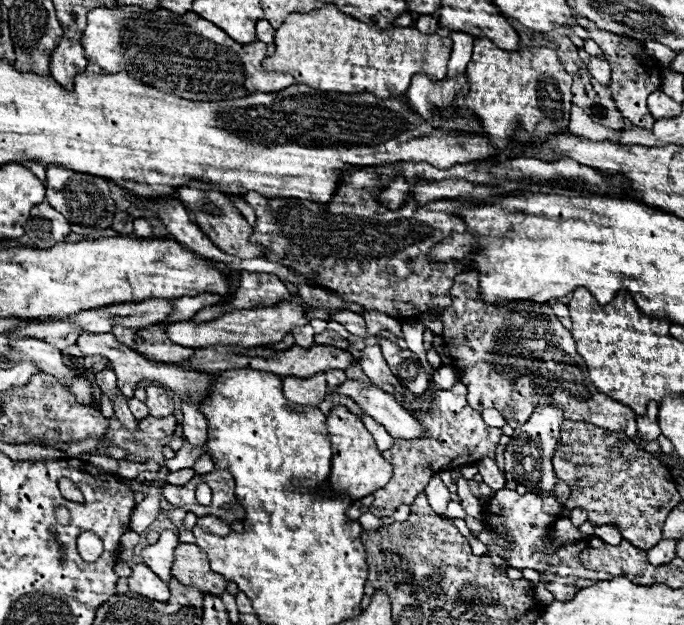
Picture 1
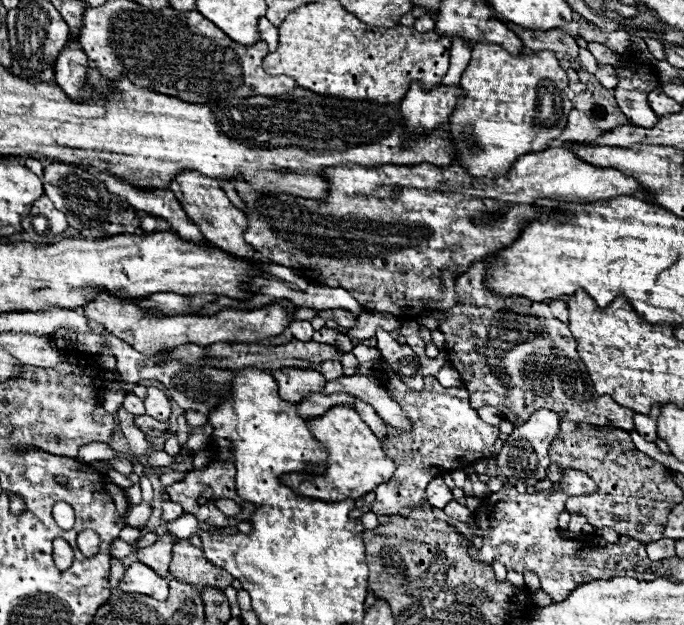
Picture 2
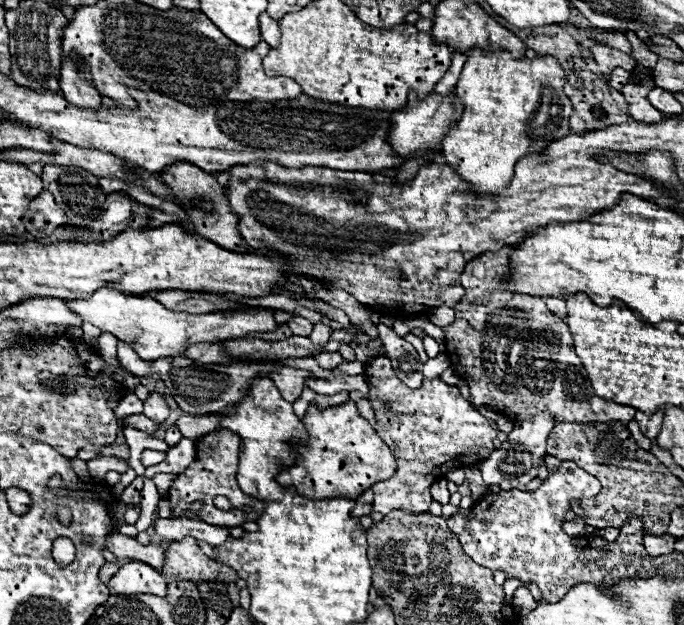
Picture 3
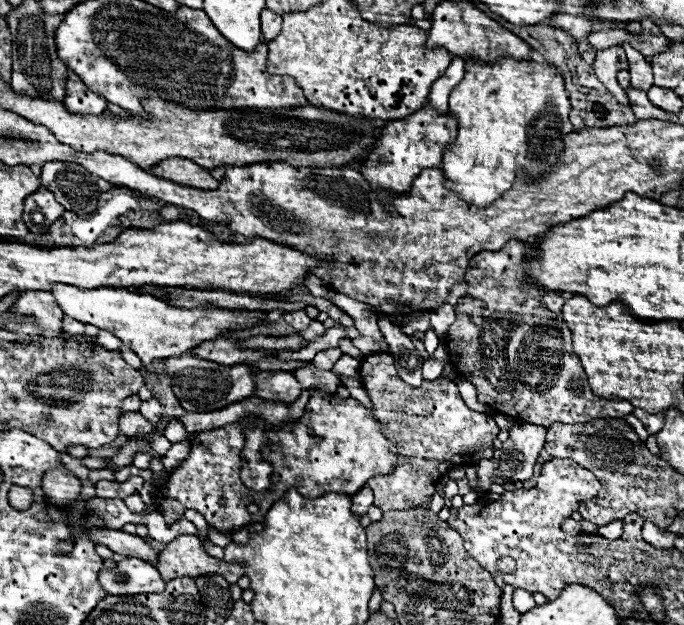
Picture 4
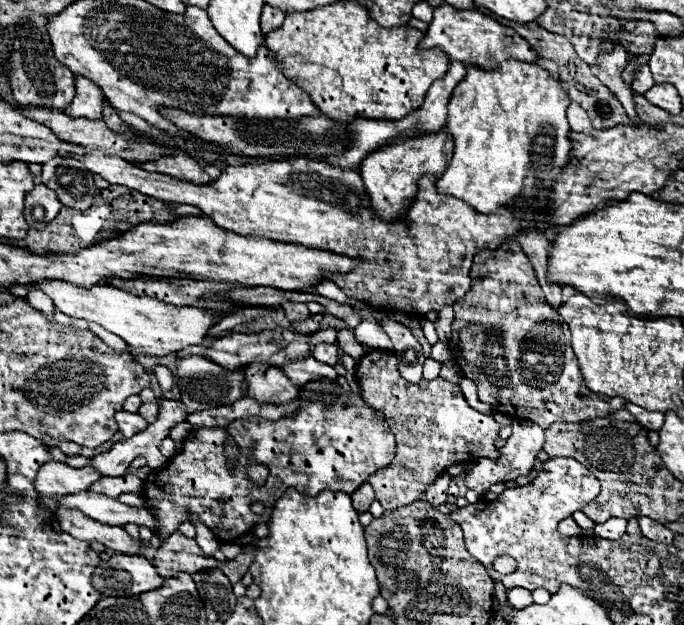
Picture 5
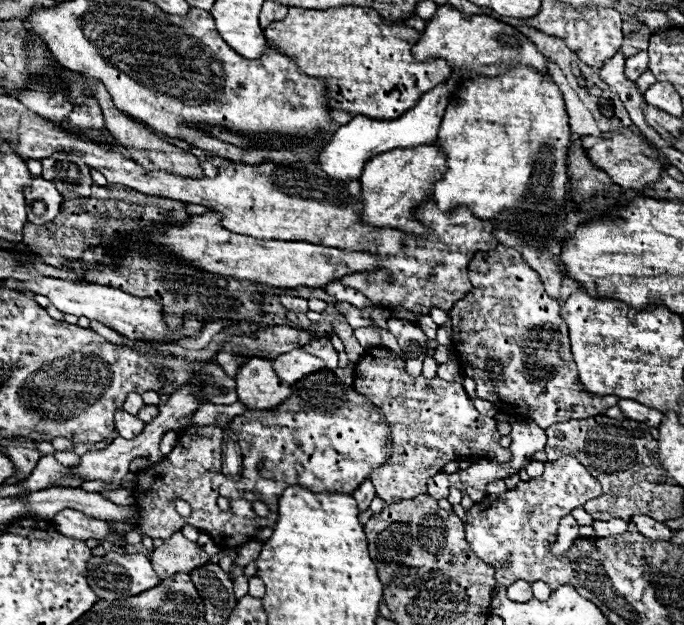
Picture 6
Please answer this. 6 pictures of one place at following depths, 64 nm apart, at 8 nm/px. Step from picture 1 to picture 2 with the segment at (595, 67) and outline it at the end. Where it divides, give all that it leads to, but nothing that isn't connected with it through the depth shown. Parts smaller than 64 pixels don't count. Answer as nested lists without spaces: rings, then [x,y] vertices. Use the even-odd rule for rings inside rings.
[[[598,66],[596,78],[600,80],[600,84],[604,84],[610,90],[614,90],[616,84],[618,84],[618,74],[616,74],[614,66]]]

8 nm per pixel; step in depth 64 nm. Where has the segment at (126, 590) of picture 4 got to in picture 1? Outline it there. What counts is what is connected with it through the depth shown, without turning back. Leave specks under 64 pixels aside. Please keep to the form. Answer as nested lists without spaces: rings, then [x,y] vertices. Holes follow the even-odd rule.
[[[134,564],[132,574],[128,576],[128,588],[130,592],[136,592],[140,596],[166,602],[170,598],[168,582],[160,580],[146,564]]]

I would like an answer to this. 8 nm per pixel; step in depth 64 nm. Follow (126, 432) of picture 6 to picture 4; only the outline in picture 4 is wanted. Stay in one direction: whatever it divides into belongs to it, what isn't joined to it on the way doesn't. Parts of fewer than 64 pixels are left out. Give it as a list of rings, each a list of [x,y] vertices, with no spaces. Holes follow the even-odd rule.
[[[138,412],[120,414],[118,426],[120,426],[120,432],[126,434],[128,438],[130,436],[138,436],[138,434],[148,434],[148,432],[154,430],[154,426],[148,420],[144,420],[144,416],[140,416]]]

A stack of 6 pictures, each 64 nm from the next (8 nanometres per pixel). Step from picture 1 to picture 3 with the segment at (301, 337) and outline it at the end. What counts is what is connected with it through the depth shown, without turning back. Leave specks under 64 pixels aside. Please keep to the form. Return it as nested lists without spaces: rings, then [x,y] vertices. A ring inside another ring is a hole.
[[[292,316],[286,324],[292,328],[294,334],[300,334],[300,336],[308,336],[312,332],[312,322],[308,322],[302,316]]]

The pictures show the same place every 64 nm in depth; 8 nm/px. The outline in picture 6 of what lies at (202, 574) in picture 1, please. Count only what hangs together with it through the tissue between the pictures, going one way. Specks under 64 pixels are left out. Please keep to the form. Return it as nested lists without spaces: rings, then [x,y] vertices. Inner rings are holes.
[[[180,532],[164,540],[162,546],[150,554],[152,566],[160,578],[174,576],[176,572],[192,572],[194,568],[210,562],[210,556],[194,542],[186,540]]]

